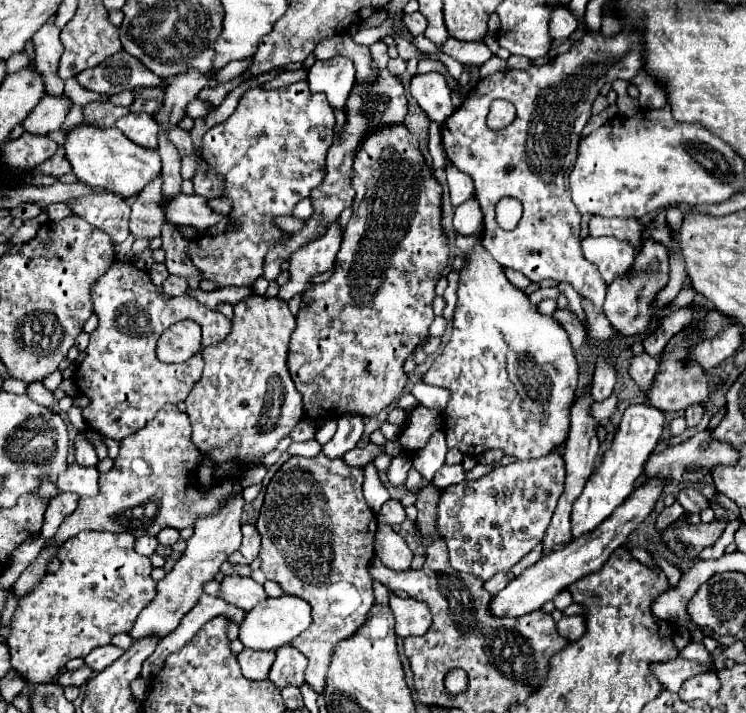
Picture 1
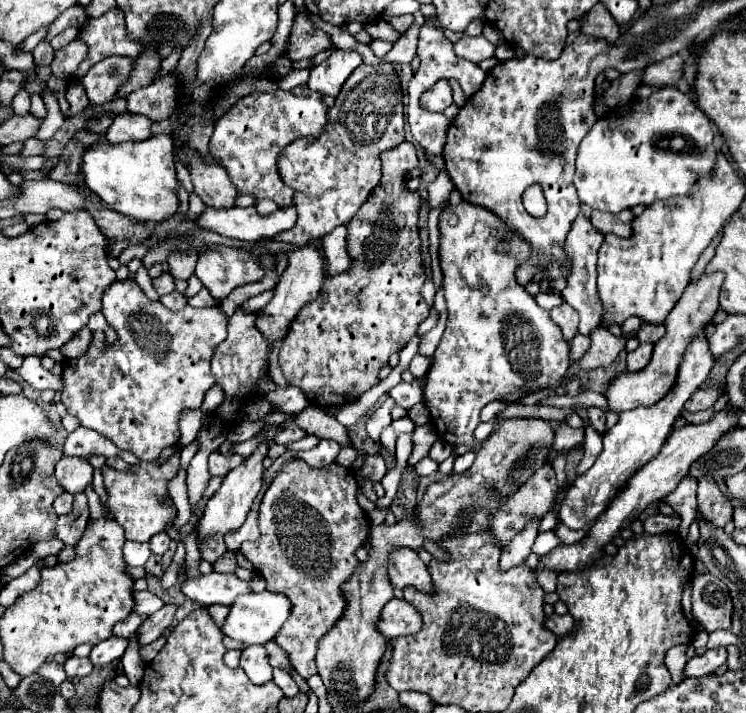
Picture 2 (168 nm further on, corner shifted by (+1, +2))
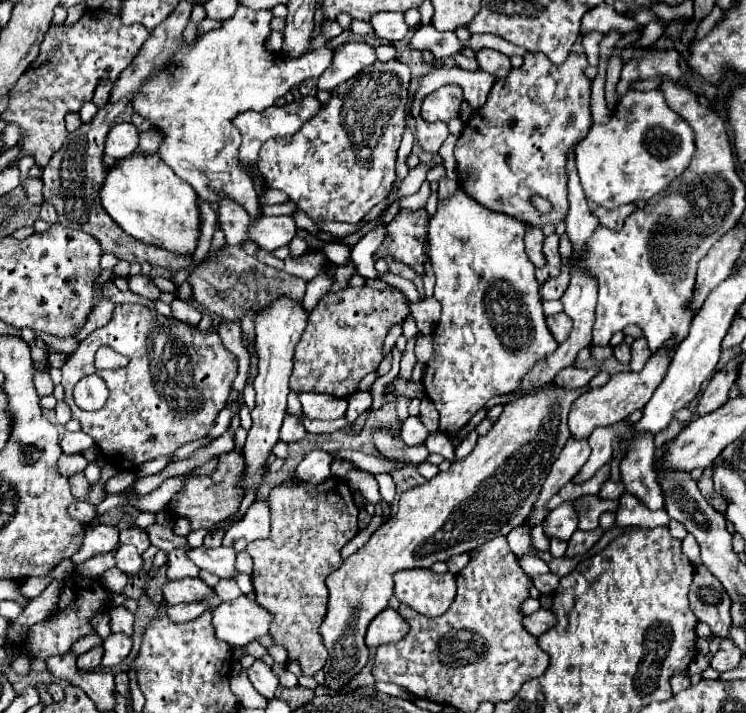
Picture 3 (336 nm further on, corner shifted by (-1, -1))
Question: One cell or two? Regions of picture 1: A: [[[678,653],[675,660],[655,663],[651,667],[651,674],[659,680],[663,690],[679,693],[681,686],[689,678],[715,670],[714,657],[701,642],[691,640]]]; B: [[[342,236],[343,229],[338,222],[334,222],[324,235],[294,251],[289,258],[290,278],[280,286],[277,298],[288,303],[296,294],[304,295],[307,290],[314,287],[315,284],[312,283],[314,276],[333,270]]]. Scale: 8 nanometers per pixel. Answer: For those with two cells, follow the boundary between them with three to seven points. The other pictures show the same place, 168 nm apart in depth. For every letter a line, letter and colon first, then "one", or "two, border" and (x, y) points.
A: two, border (679, 656), (681, 655), (702, 663), (704, 661), (712, 661)
B: one

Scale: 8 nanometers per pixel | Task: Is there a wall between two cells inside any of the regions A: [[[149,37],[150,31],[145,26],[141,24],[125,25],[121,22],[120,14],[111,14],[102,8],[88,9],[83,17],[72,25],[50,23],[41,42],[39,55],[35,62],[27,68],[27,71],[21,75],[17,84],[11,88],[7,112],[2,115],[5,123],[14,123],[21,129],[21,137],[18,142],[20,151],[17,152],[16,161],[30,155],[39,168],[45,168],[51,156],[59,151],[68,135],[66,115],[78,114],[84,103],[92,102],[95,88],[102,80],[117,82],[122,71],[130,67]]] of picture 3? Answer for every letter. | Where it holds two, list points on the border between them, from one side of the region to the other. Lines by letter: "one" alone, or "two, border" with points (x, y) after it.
A: one

